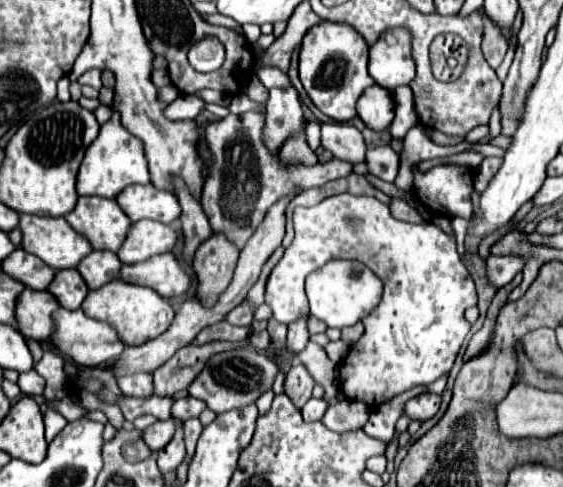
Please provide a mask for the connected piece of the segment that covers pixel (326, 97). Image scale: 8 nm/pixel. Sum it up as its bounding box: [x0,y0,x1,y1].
[300,20,374,122]

